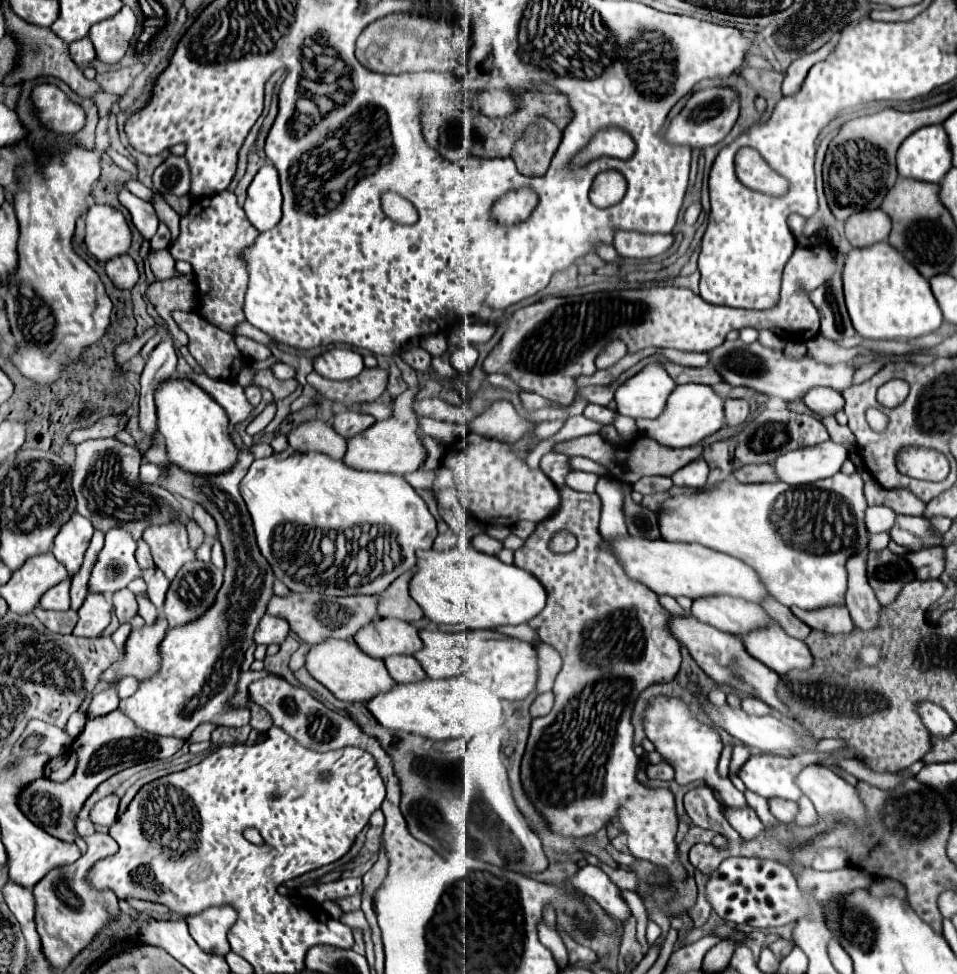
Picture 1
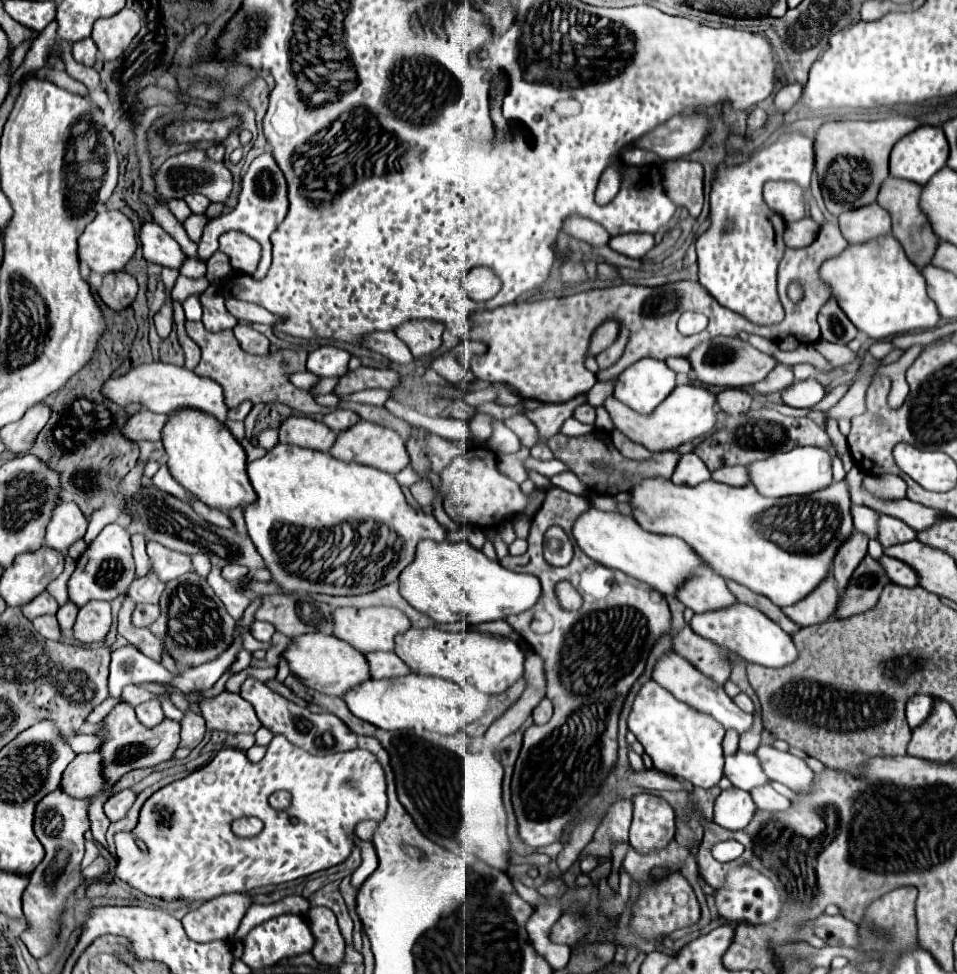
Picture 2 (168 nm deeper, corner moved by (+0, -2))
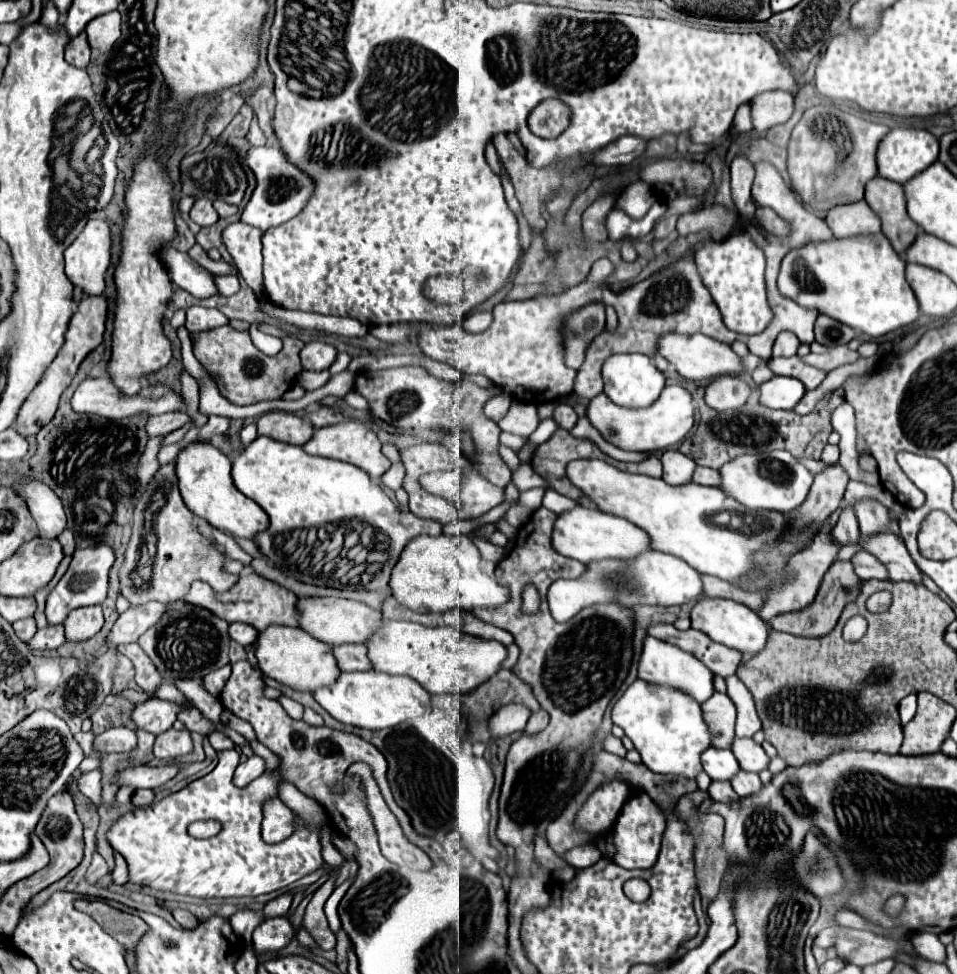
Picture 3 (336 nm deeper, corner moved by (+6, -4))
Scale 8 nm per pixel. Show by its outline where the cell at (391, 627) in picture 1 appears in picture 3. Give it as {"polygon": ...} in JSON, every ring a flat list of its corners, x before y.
{"polygon":[[298,597,298,613,300,627,328,645,366,643,366,637,370,637,370,633,374,633,382,623,380,611,374,611,364,603,340,597]]}

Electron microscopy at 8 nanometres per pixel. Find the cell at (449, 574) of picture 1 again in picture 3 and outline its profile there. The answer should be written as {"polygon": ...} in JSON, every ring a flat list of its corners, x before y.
{"polygon":[[418,535,414,537,404,551,400,553,398,563,392,569,392,579,390,579,390,589,392,595,406,607,418,613,444,613,454,607,460,607,462,611,472,611,474,607,496,607,508,601,508,589,498,585,492,577,484,575,480,569,480,553,472,539,468,535]]}

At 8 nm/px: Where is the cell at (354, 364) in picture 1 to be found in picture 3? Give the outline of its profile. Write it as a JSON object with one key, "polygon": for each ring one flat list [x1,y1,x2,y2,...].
{"polygon":[[310,341,304,345,304,349,300,351,300,359,302,359,302,367,308,371,322,371,328,369,334,359,336,359,336,347,322,343,322,341]]}

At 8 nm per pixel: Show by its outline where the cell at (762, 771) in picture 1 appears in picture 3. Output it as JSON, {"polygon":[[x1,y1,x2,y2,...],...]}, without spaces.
{"polygon":[[708,747,700,757,702,757,702,767,710,775,710,779,730,781,730,777,734,777,734,773,740,769,740,765,730,749]]}

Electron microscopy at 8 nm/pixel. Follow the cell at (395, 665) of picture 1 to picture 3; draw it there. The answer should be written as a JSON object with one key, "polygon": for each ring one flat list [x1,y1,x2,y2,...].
{"polygon":[[344,643,332,647,332,655,342,671,368,671,372,665,366,661,366,647,362,643]]}

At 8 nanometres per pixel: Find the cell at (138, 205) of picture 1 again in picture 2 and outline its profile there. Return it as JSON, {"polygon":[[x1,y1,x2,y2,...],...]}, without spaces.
{"polygon":[[154,221,142,223,140,241,144,247,144,257,164,267,180,267,184,261,184,253,180,245]]}

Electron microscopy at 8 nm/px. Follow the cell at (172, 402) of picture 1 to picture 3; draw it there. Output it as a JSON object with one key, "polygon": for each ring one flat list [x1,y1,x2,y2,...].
{"polygon":[[212,443,186,445,176,459,178,465,178,487,186,507,212,527,226,531,232,537,256,539,260,531,268,527,268,515,246,495,240,495,230,477,232,461]]}

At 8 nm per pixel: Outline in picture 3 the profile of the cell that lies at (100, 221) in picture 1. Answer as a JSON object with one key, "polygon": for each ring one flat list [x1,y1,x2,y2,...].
{"polygon":[[90,219,84,231,64,251,66,277,86,295,102,295,104,273,110,267,110,229,102,219]]}

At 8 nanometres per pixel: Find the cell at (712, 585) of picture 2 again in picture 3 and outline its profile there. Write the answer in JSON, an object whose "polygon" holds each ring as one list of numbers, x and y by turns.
{"polygon":[[648,551,634,559,614,561,602,559,586,565,586,571,578,579,558,579,548,589,548,605,550,613,556,621,568,621,584,607,596,603,618,603,624,607,634,605,684,605,694,603,702,595,700,573,694,571,680,557]]}

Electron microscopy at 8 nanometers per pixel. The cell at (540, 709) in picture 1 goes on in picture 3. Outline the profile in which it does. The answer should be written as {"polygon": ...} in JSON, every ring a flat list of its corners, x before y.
{"polygon":[[540,709,538,713,532,713,528,719,528,725,526,725,526,733,530,733,530,735,540,733,548,725,548,721,550,721,550,715,546,711]]}

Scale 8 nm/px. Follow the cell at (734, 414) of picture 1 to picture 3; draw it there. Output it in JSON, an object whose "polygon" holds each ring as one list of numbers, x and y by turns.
{"polygon":[[722,375,722,377,716,377,706,387,704,399,708,407,726,411,726,409,742,407,748,395,750,395,750,387,740,379,740,375]]}

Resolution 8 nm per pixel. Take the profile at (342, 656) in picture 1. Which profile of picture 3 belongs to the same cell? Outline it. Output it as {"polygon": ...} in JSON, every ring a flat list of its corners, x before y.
{"polygon":[[270,625,262,633,258,633,258,639,256,639,256,659,258,659,260,671,282,685,288,685,300,691,310,691,310,693,338,679,340,669,338,665,334,665,334,655,330,653,330,649,332,649,330,645,310,637,310,633,306,633,300,627]]}

